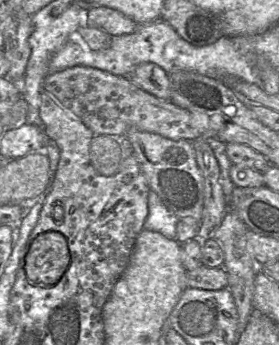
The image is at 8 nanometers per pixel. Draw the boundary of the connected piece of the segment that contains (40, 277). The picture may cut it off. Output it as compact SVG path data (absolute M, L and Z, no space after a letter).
M47 232L31 244L26 256L26 275L31 282L54 286L71 262L66 238L59 232Z

